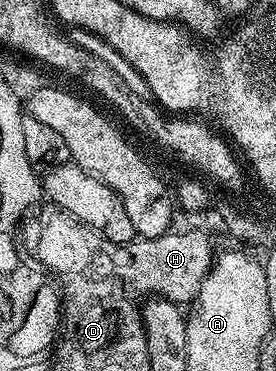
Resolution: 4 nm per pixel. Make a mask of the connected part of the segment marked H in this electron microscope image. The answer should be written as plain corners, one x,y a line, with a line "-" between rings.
186,230
178,235
170,233
154,239
133,237
126,242
130,242
126,247
114,246
113,262
120,278
135,290
149,291
145,293
158,299
168,299
178,305
192,304
213,266
215,250
209,244
210,236
206,232

